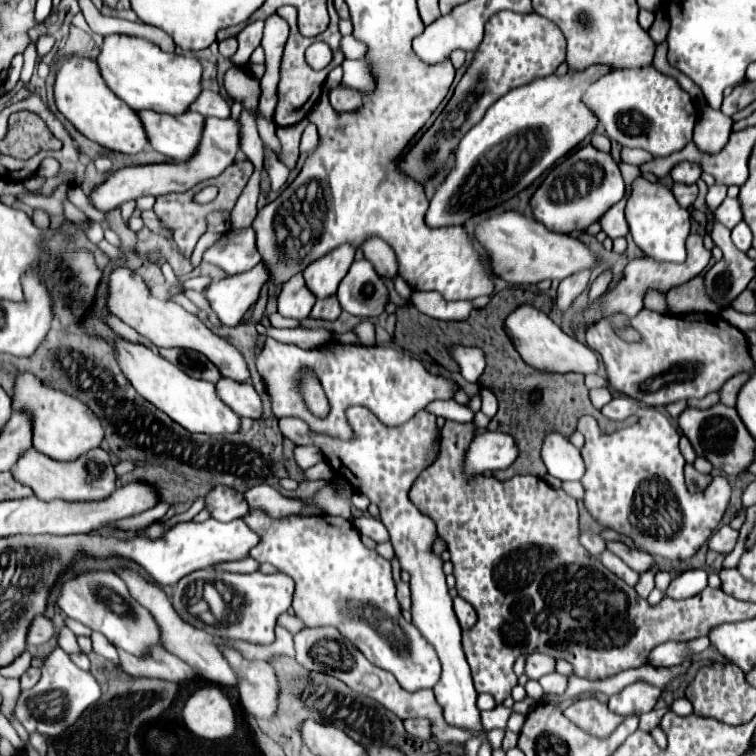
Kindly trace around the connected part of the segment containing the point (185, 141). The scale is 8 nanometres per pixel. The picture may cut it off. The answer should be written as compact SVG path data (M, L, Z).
M156 111L136 113L154 151L174 161L182 161L194 155L204 125L202 115L196 115L194 111L184 111L182 115L164 115Z

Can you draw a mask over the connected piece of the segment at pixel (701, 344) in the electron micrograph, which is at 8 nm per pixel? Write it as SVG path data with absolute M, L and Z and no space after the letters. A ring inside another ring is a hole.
M642 309L630 323L642 333L640 343L626 343L614 333L616 325L624 325L622 315L614 315L590 327L586 331L586 343L600 355L610 385L644 405L664 407L678 399L702 399L718 391L736 373L750 373L754 369L746 335L716 315L658 315L650 309Z

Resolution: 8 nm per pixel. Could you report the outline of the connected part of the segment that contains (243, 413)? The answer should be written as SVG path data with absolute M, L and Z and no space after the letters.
M220 377L216 383L216 395L224 403L228 403L228 407L240 417L260 419L262 401L260 401L260 395L254 391L252 383L238 383L234 379Z

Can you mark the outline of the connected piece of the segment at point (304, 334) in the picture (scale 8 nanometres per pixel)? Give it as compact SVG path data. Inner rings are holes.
M257 323L255 327L257 331L268 337L274 337L276 341L292 343L292 345L298 345L300 349L314 349L332 339L332 333L328 329L306 329L306 327L274 329L274 327L264 327L261 323Z

